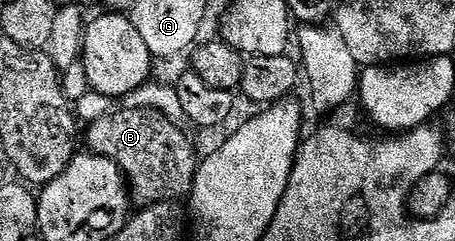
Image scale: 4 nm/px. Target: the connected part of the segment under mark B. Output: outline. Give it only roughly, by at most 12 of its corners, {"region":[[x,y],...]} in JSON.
{"region":[[115,109],[84,130],[135,207],[185,199],[200,161],[177,121]]}

